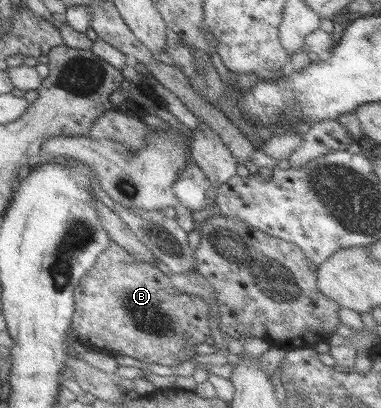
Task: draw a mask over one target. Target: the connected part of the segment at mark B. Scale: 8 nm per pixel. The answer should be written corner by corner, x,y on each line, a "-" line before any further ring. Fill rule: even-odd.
110,242
103,250
102,253
94,260
92,267
79,279
79,283
73,291
73,306
74,311
69,323
69,328
74,329
77,335
77,341
84,345
86,349
100,352
106,355
126,355
126,357
132,357
132,359
138,359
142,363
158,363
158,365
166,365
169,367
173,361
186,361
192,359
196,355
193,351
195,345
204,342
204,337
210,335
210,328
208,327
208,308
207,304
201,297
191,296
182,292
179,292
169,282
169,277
162,274
156,266
149,263
144,263
133,258
129,253
126,253
119,245
114,242

